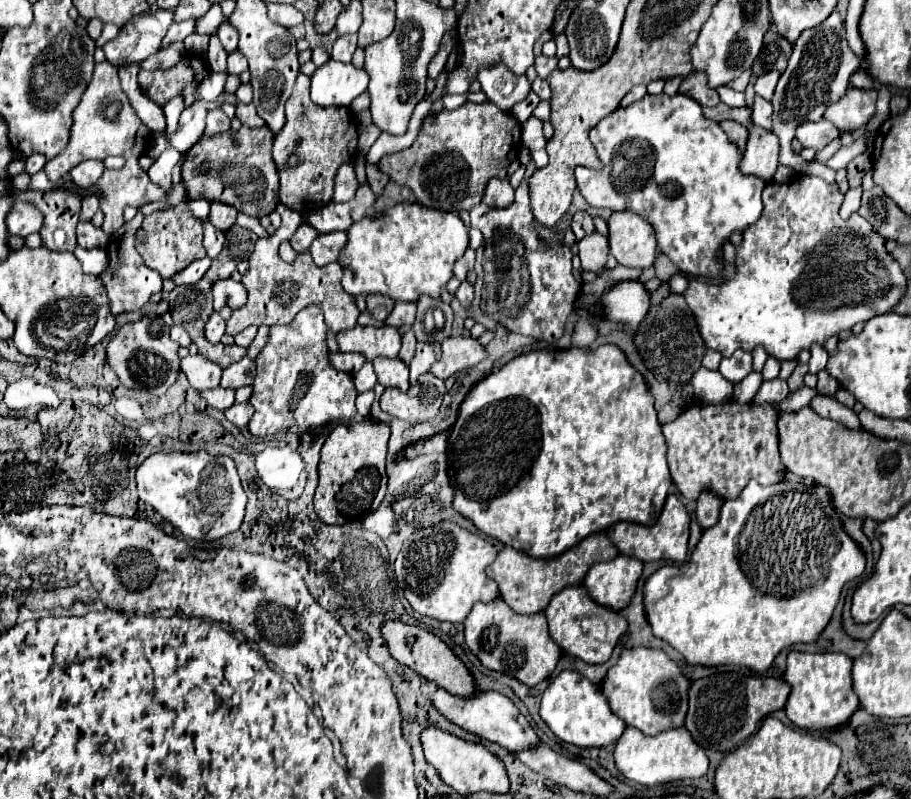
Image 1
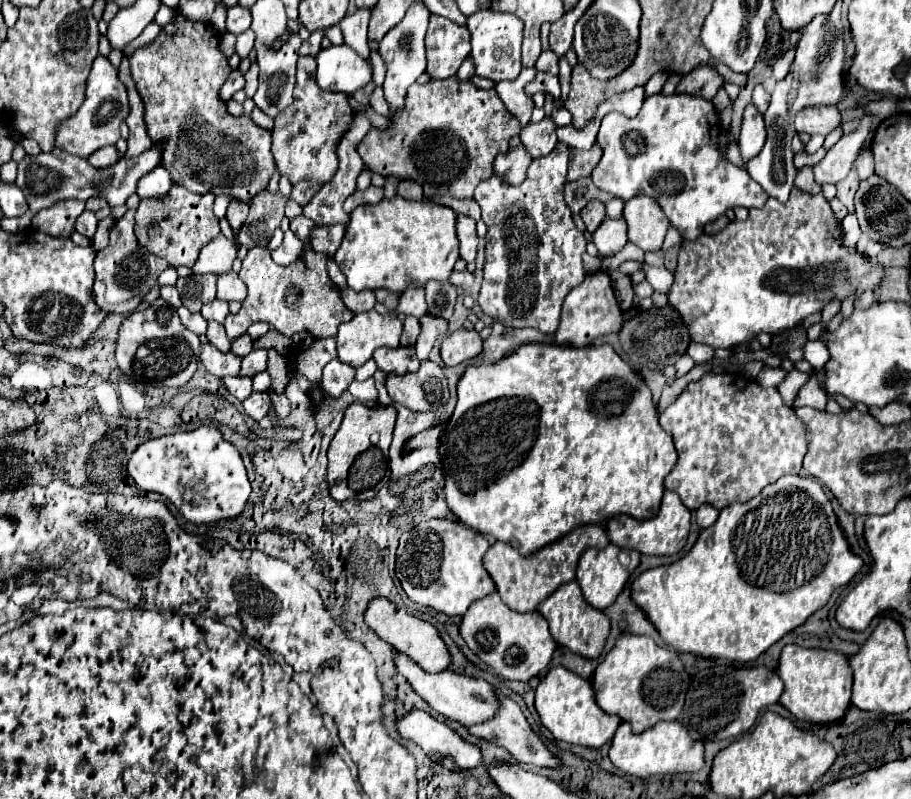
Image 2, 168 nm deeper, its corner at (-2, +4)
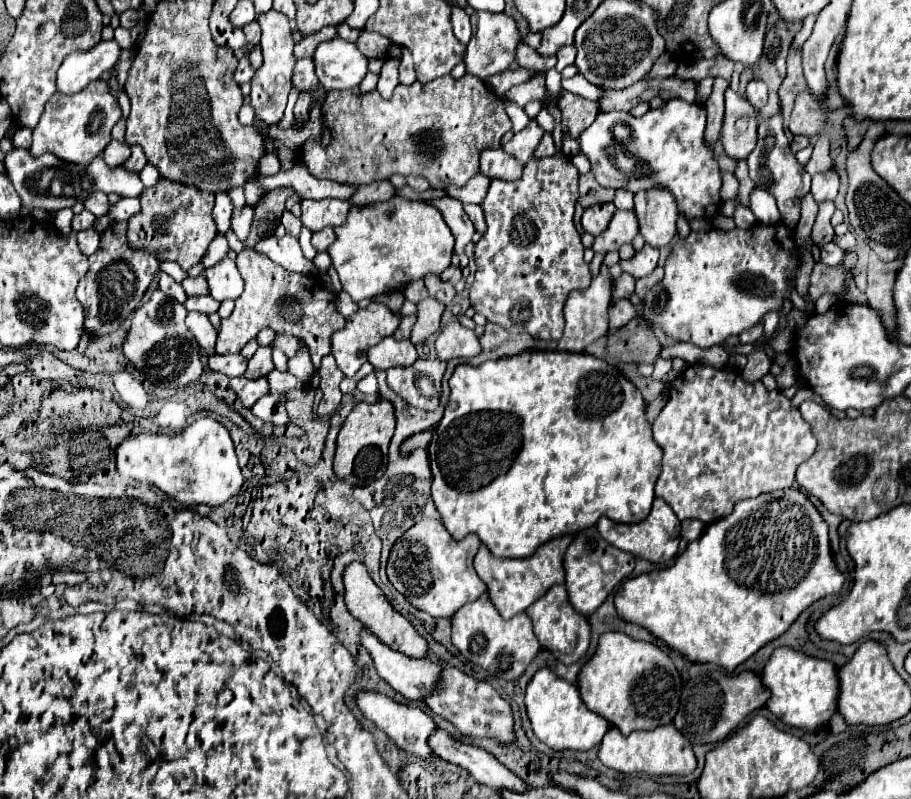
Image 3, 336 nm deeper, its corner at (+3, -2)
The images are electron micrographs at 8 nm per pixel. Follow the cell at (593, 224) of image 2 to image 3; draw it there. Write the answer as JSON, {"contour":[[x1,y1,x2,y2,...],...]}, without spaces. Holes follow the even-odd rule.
{"contour":[[612,202,594,204,588,210,584,210,584,214,582,214,582,228,584,228,584,232,588,232,592,236,602,234,606,230,606,226,608,226,614,210,616,208,614,208]]}

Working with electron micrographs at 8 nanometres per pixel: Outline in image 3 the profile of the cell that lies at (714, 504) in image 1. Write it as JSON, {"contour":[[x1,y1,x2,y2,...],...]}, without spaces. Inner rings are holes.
{"contour":[[684,520,682,522,682,538,686,538,688,542,700,538,702,530,704,530,704,524,700,520]]}

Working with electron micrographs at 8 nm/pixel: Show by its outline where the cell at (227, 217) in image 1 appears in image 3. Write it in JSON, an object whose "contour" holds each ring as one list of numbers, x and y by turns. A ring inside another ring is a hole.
{"contour":[[244,206,244,208,234,208,232,212,232,232,244,242,250,226,252,226,252,216,254,216,254,208,252,206]]}

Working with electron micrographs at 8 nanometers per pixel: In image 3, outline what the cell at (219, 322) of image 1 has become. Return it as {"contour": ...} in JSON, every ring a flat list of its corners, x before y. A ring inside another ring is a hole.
{"contour":[[198,296,198,298,188,298,186,300,186,310,194,310,194,312,206,312,206,316,218,312,220,304,212,298,212,296]]}

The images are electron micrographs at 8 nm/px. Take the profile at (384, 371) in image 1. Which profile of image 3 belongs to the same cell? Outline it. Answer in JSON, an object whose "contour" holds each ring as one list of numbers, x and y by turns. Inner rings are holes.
{"contour":[[386,338,368,350,368,362,374,370,388,370,394,366,408,368,416,362,418,354,410,340,394,340]]}

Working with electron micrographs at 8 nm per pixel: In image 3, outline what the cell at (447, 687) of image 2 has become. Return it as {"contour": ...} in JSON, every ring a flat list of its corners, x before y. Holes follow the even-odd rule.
{"contour":[[362,630,360,634,360,640,362,644,368,648,374,664,376,664,376,670,380,674,380,678,384,678,398,694,402,694,406,700,412,700,412,702,418,702,418,704,424,704,428,692,432,692,432,688,436,688,436,680,440,680,440,668,436,668,436,664,432,664,428,658,424,660,414,660,414,658,408,658,392,648,388,648,386,644,382,644,370,630]]}

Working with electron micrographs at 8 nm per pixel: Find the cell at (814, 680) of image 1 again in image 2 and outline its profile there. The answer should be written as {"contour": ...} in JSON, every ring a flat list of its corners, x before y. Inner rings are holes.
{"contour":[[787,644,781,652,777,674,785,682,785,692,781,694,779,702,799,720,829,724,841,720,851,704,853,676,851,676,847,656,843,656,841,652]]}

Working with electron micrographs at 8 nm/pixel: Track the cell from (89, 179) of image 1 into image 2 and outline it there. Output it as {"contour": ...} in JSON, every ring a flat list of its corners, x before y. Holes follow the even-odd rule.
{"contour":[[105,146,101,150,97,150,95,154,89,156,89,162,93,162,93,166,113,166,113,162,117,162,121,158,121,154,117,152,115,146]]}

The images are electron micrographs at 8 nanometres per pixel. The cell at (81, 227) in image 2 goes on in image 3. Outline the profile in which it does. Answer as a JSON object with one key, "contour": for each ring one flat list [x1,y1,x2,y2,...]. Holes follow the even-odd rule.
{"contour":[[84,210,82,214,74,216,74,220,72,220,72,230,76,230,76,232,88,230,88,228,92,226,92,222,94,222,94,216,92,216,88,210]]}

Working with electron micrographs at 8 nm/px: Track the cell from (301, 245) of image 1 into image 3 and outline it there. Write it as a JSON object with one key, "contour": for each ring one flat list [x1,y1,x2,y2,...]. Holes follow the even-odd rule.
{"contour":[[286,210,286,212,282,214,282,224,284,224,284,228,286,228,286,234,298,238,298,234,300,234,300,230,302,230,302,222,300,222,300,218,292,216,292,214]]}

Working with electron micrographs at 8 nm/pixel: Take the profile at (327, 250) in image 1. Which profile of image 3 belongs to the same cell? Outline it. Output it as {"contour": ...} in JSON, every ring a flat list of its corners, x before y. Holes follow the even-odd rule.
{"contour":[[324,228,320,232,316,232,312,236,312,246,318,250,318,252,324,252,332,242,334,242,334,228]]}

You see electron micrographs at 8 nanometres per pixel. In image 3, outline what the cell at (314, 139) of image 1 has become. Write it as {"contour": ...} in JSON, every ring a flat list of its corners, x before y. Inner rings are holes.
{"contour":[[302,58,296,62,294,74,292,74,292,86,302,92,310,92,312,98,316,98,318,94,318,80,314,74,314,64,312,58]]}

